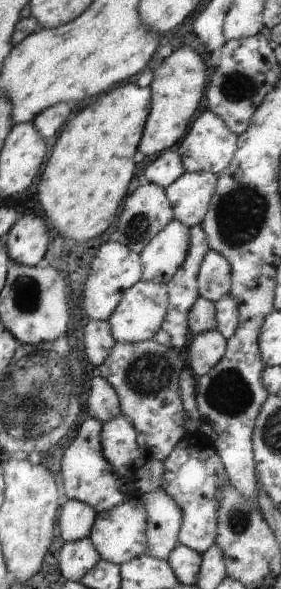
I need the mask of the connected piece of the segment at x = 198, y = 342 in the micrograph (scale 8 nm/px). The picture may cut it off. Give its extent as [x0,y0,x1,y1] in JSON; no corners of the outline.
[185,329,227,378]

